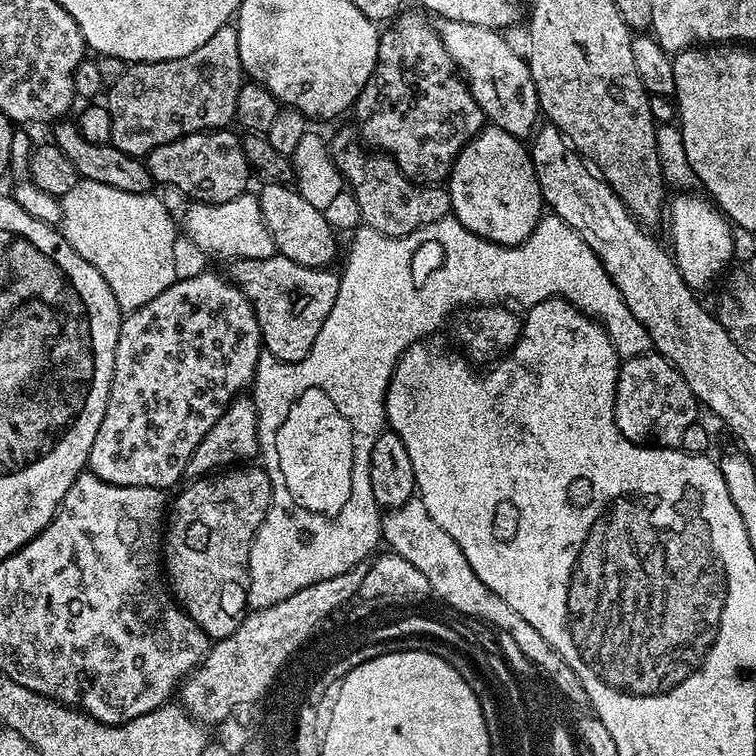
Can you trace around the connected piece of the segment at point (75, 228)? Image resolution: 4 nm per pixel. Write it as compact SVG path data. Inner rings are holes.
M80 178L72 190L59 197L58 204L64 241L106 278L121 313L137 312L176 283L173 251L178 224L156 194L126 194L126 190Z

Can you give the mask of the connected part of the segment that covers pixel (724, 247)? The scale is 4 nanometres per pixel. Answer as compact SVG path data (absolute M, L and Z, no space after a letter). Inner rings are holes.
M678 194L669 203L666 212L666 223L670 226L670 248L673 260L676 261L683 280L690 289L702 292L721 272L729 267L728 262L734 254L734 238L731 223L726 216L707 199L700 199L696 194Z

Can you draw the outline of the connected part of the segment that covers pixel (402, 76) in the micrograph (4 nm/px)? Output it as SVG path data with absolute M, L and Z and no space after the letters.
M401 11L387 25L388 30L379 35L376 62L388 64L388 82L378 82L382 78L375 78L376 84L372 84L372 88L366 90L366 96L356 99L356 128L359 139L369 149L387 154L391 163L409 180L436 186L447 181L458 154L468 145L469 140L475 138L480 129L485 127L486 119L478 102L475 101L473 92L468 88L467 81L447 53L433 21L428 21L429 17L423 11L408 11Z

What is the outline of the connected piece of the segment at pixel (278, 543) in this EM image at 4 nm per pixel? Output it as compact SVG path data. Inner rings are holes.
M451 214L444 216L438 222L430 222L430 226L422 226L405 236L384 236L378 230L360 226L360 229L352 236L352 245L348 248L348 265L345 266L344 272L339 273L339 278L338 298L331 307L330 314L326 314L326 322L322 324L318 336L314 338L314 346L311 347L309 354L306 354L306 358L302 358L297 364L282 364L278 358L274 358L274 354L265 351L258 358L256 377L252 379L250 385L250 399L256 405L256 417L258 418L259 455L264 456L262 467L268 473L272 487L272 504L250 546L248 608L252 610L274 606L290 598L290 594L298 594L298 590L306 590L306 586L314 586L314 582L326 582L326 578L338 578L338 574L346 574L346 570L350 570L355 564L365 563L377 551L376 543L379 545L382 540L382 510L376 504L374 490L370 490L370 466L372 465L370 454L374 450L374 442L386 428L384 395L396 363L400 361L400 356L415 341L427 337L431 333L428 331L438 327L459 304L483 306L497 302L511 302L513 305L531 306L543 300L559 298L576 305L577 308L599 320L604 325L604 329L608 331L608 337L612 339L617 356L621 358L641 356L652 348L650 334L641 326L638 318L634 318L630 306L626 306L618 286L614 286L610 274L606 274L594 250L590 250L590 246L586 246L584 239L570 226L566 226L566 222L562 222L562 218L558 218L555 214L541 215L540 221L536 223L536 229L520 244L495 244L484 240L481 236L476 236L470 230L466 230L466 226L462 226L462 222L458 222Z

